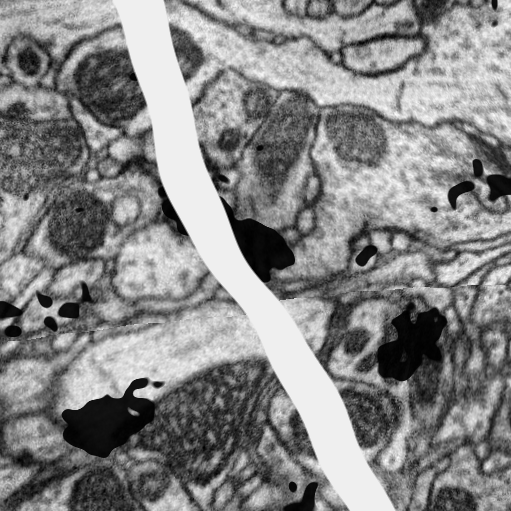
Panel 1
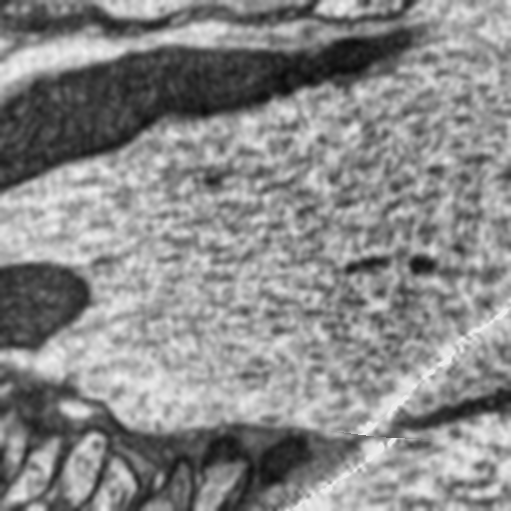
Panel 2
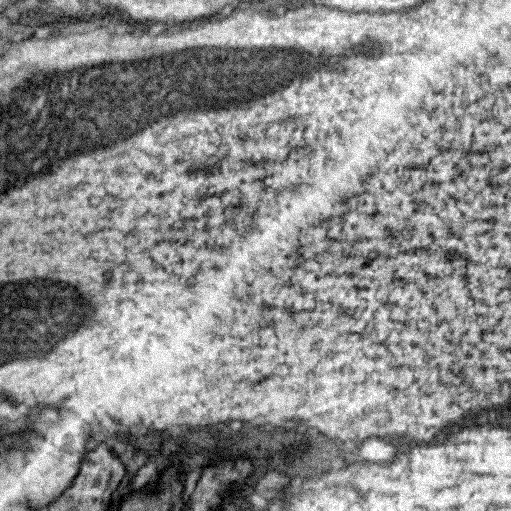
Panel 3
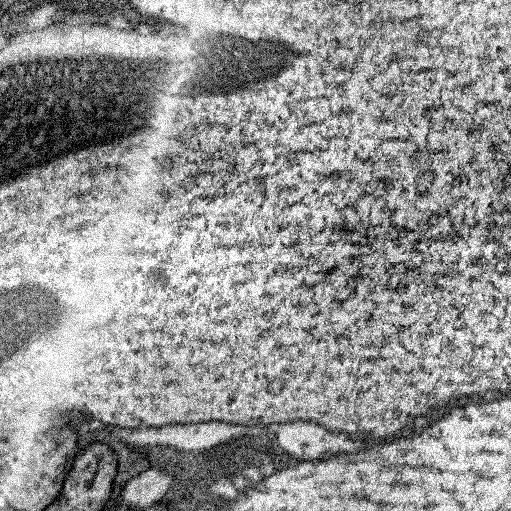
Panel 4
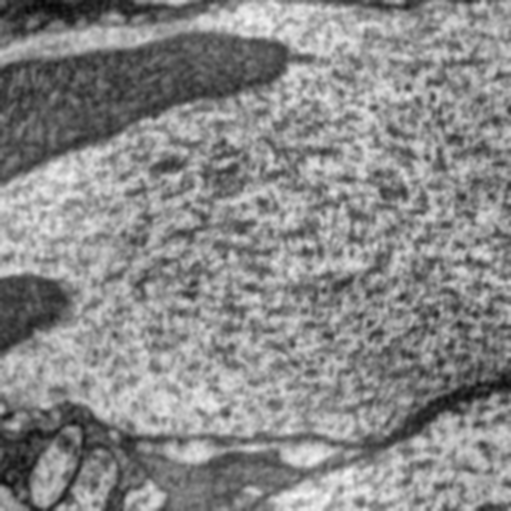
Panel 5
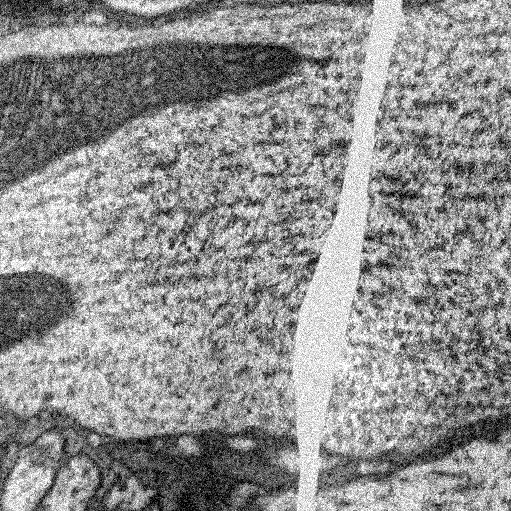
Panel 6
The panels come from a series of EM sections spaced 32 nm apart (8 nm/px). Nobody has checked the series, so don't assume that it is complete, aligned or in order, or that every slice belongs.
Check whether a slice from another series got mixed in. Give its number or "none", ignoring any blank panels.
1

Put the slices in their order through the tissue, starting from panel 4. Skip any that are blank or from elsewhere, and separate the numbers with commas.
4, 5, 6, 3, 2

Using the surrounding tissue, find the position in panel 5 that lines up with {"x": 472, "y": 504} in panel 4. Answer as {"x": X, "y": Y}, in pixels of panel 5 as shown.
{"x": 453, "y": 497}

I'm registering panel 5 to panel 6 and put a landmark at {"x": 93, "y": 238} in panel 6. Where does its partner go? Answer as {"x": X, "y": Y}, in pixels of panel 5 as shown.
{"x": 91, "y": 238}

